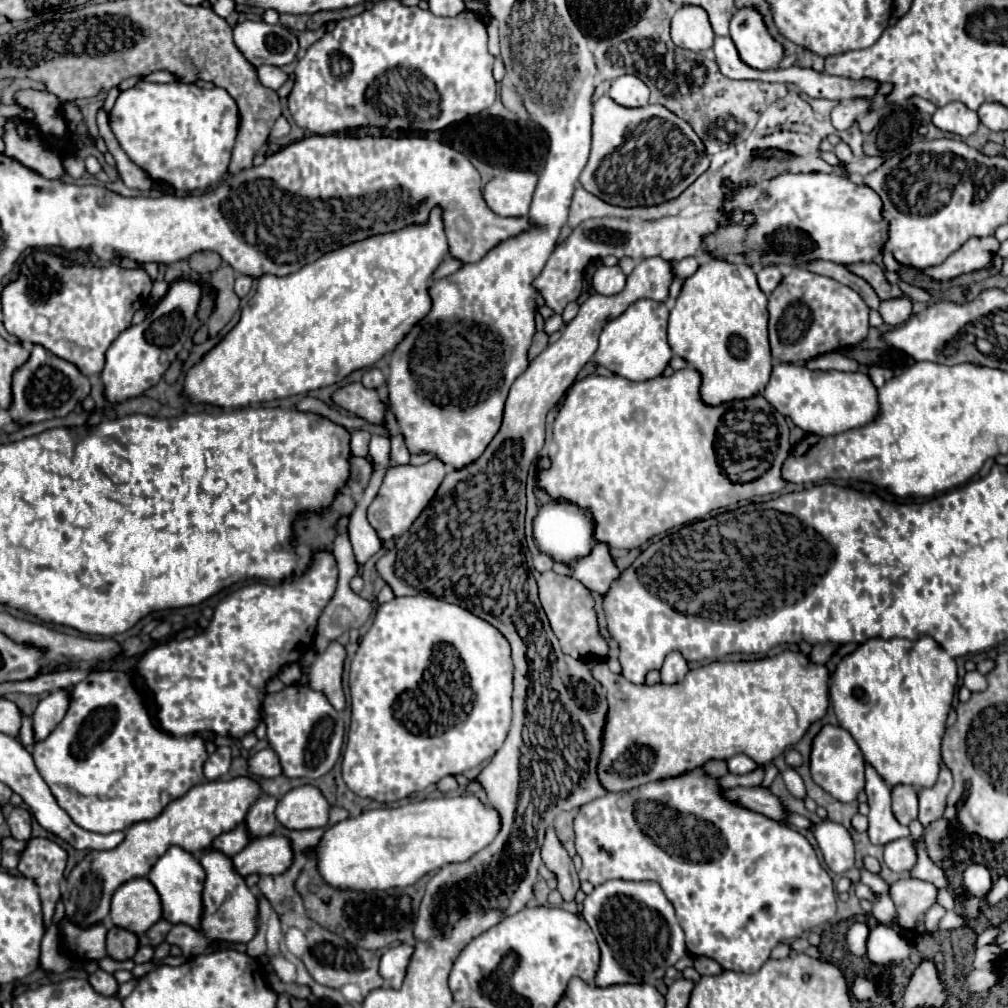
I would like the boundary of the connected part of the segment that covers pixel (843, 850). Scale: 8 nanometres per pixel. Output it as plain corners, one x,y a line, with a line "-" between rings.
819,822
813,828
825,864
833,872
845,872
853,866
853,838
843,824

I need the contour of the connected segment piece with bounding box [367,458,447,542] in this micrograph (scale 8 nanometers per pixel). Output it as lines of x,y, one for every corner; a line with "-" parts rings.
433,458
423,466
393,466
393,468
389,468
377,496
373,498
373,502
367,510
367,520
375,528
377,536
385,542
385,540
397,538
405,530
409,530
411,524
415,522
415,518
427,506
427,502
435,496
445,474
447,474
447,466
443,462
439,462
439,458

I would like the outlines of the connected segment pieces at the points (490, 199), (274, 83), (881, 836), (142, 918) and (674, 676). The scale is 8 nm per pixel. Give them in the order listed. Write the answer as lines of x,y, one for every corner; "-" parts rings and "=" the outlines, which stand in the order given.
507,170
485,184
483,198
487,206
499,216
527,216
535,186
535,174
=
259,66
257,68
257,76
259,76
261,84
271,88
271,90
279,90
289,78
279,66
=
871,764
865,766
865,794
869,802
869,838
873,844
887,844
897,838
907,838
909,828
901,826
891,812
891,788
=
135,878
117,888
111,900
111,922
143,934
161,918
161,900
147,878
=
671,652
661,666
661,682
665,682
665,684
681,682
687,672
689,672
689,668
687,668
685,658
679,652

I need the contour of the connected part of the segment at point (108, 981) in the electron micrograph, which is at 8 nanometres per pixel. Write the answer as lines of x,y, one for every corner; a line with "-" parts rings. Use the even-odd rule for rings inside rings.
101,968
97,972
93,972
93,974
89,974
87,980
103,996
115,996
117,994
117,980
113,978
113,974
109,974
109,972
101,970

